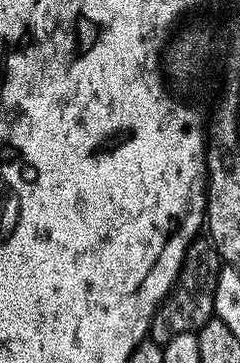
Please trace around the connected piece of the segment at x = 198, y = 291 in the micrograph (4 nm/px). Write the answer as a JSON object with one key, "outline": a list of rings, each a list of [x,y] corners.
{"outline":[[[202,236],[195,238],[192,245],[186,249],[178,279],[150,322],[148,336],[152,341],[165,344],[168,340],[172,340],[172,336],[195,333],[209,318],[214,317],[216,280],[224,265],[223,259],[218,259],[218,254],[219,247]]]}

